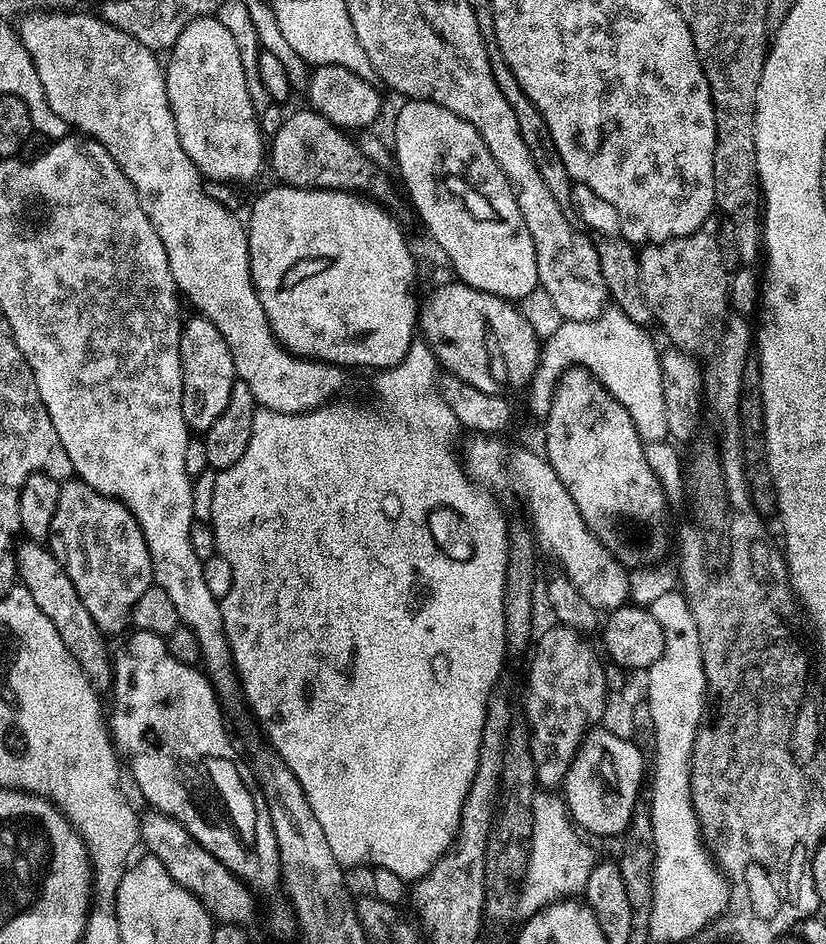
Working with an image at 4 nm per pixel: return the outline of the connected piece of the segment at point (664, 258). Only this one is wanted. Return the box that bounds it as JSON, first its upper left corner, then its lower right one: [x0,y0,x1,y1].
[638,230,730,348]

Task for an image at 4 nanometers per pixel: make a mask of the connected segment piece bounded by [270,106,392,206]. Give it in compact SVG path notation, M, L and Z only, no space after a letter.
M304 106L301 112L292 112L270 136L270 168L281 185L290 188L329 188L339 192L355 192L381 205L391 205L392 184L385 173L370 158L360 152L347 131L331 124L326 118Z

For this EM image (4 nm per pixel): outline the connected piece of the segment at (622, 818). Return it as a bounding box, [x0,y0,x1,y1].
[562,726,646,837]

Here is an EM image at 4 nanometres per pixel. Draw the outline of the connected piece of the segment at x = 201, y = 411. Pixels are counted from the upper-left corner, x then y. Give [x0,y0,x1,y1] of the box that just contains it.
[180,314,236,434]

